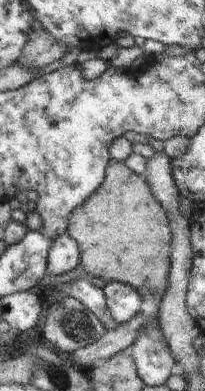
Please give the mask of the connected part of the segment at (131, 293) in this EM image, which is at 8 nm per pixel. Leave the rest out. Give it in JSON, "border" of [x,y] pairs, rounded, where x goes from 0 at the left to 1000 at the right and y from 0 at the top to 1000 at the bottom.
{"border":[[[527,721],[502,737],[517,780],[541,808],[585,829],[615,826],[683,798],[698,772],[663,737],[605,721]]]}

